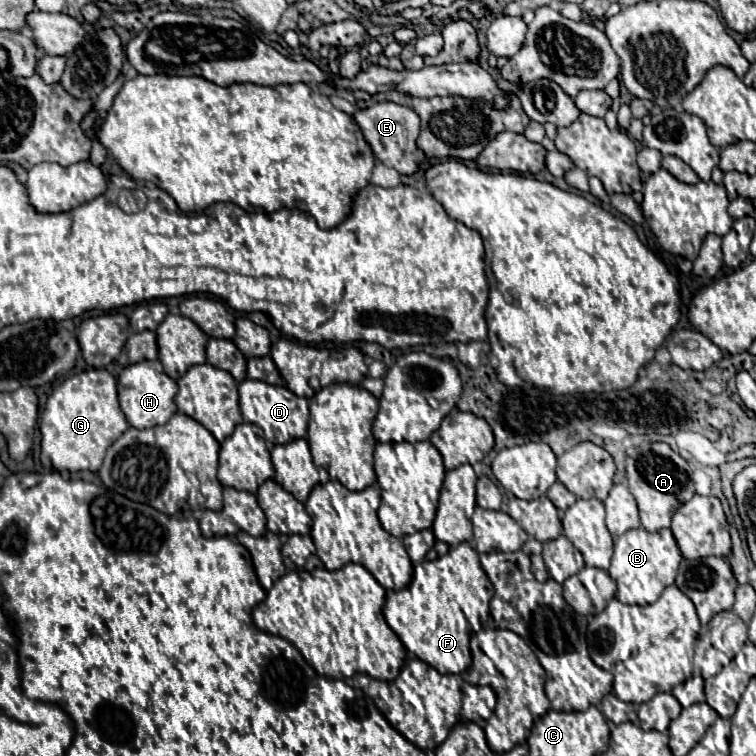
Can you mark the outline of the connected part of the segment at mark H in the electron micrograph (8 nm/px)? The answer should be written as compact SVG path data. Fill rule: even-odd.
M140 361L124 367L118 375L118 399L120 409L126 415L128 423L136 429L152 429L156 425L164 425L174 413L174 395L178 391L178 385L174 379L170 379L160 361Z

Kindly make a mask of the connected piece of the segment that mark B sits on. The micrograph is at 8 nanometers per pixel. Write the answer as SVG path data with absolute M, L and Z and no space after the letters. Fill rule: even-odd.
M630 529L614 539L614 555L610 563L610 577L618 583L616 599L626 605L648 605L654 603L666 587L674 583L682 553L670 529L660 529L658 533L646 533L646 529Z

